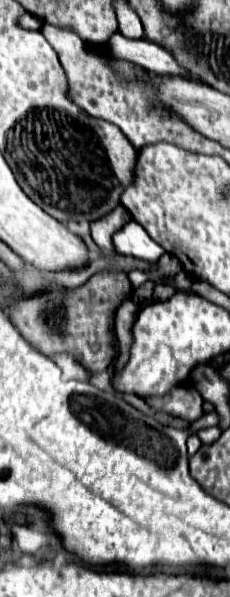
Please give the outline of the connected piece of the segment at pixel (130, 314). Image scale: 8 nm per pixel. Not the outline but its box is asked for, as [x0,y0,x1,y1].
[115,298,138,368]

